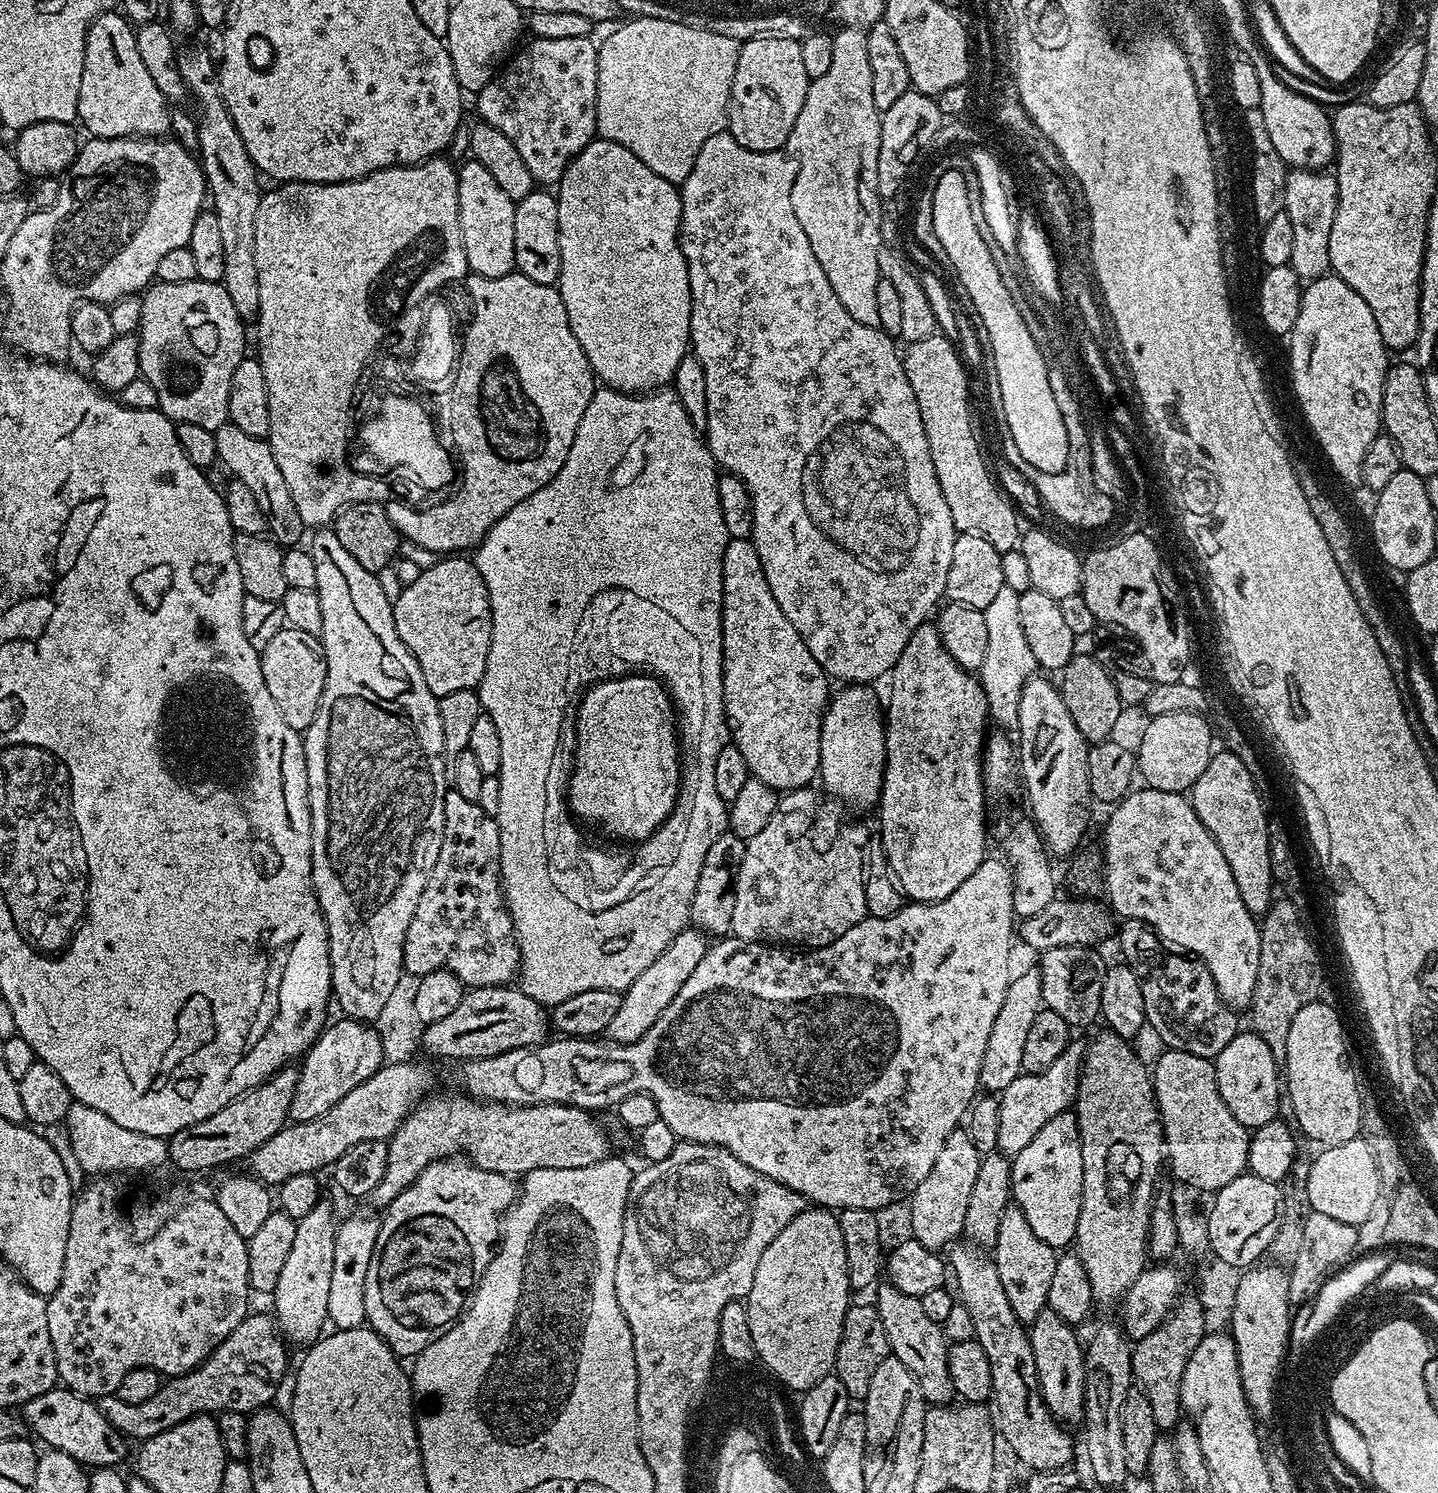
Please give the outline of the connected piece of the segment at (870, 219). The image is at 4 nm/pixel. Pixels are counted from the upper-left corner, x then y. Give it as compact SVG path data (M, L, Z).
M847 26L840 30L832 36L834 62L822 78L809 83L802 114L798 114L788 139L788 144L796 147L797 163L790 202L794 202L794 214L806 230L814 258L822 265L834 294L838 294L838 302L862 326L878 328L882 198L876 191L882 114L874 106L874 94L870 94L866 31Z

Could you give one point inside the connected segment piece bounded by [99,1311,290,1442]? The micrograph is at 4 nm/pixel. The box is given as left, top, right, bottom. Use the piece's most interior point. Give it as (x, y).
(243, 1373)

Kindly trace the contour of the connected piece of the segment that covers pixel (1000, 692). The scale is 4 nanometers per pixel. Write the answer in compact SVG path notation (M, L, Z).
M1005 587L998 590L997 596L990 601L990 606L982 609L986 618L987 645L986 659L982 662L978 679L986 694L991 723L1004 730L1018 729L1018 702L1022 702L1022 688L1038 672L1034 653L1026 643L1026 634L1022 630L1019 597L1020 593Z

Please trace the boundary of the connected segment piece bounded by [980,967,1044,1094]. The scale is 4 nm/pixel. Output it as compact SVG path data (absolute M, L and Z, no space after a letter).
M1035 967L1025 972L1017 971L1006 990L1006 998L994 1018L994 1027L990 1030L990 1038L986 1042L986 1054L982 1054L982 1070L980 1071L980 1088L983 1091L999 1094L1014 1082L1014 1078L1022 1075L1022 1046L1026 1046L1026 1034L1040 1011L1042 998L1042 978Z

